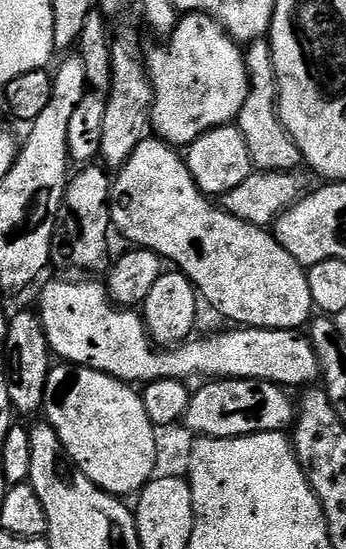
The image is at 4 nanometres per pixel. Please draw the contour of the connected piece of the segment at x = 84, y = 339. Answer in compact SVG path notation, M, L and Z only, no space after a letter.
M78 277L78 279L73 283L70 279L58 279L55 283L50 283L42 291L42 296L38 299L38 306L36 306L36 311L38 315L41 316L41 321L44 329L44 333L47 337L47 345L50 347L51 352L55 356L58 355L59 360L65 361L67 364L76 367L91 367L97 371L103 371L105 375L110 375L114 379L120 379L123 383L128 383L131 385L145 385L147 383L155 383L158 379L181 379L185 380L186 375L206 375L202 377L213 377L214 379L263 379L269 383L277 383L279 387L285 387L287 389L306 389L311 385L317 384L319 382L322 370L320 369L320 361L316 357L316 353L312 349L309 338L303 337L302 339L297 330L292 331L273 331L267 327L242 327L241 329L230 329L234 331L226 331L223 335L214 335L211 339L202 339L199 343L194 343L195 341L187 342L185 345L179 346L177 349L163 349L157 346L153 339L150 338L149 333L146 331L146 324L143 323L141 314L134 309L123 309L117 305L112 305L110 302L110 295L107 294L105 286L101 282L93 283L93 278L90 277Z

